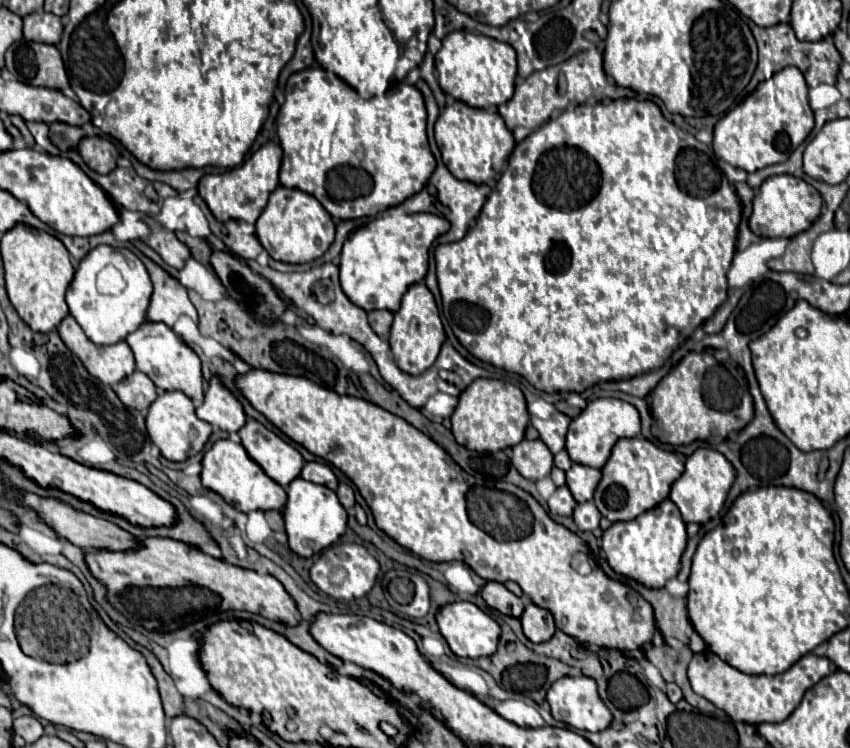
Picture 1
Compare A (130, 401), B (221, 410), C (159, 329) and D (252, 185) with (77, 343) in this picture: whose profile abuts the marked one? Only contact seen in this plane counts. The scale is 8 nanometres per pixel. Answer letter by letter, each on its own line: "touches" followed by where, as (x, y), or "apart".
A: touches (123, 378)
B: apart
C: touches (132, 353)
D: apart

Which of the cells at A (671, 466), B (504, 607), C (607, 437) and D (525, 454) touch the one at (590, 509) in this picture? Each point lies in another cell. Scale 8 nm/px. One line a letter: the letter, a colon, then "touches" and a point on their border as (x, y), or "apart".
A: touches (597, 508)
B: apart
C: apart
D: apart

